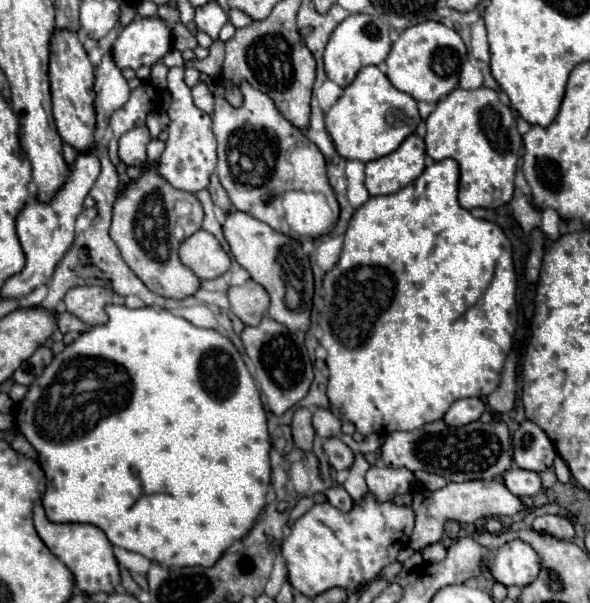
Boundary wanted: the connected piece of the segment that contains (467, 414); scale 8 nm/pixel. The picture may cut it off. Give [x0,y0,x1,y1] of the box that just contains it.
[443,398,485,426]

